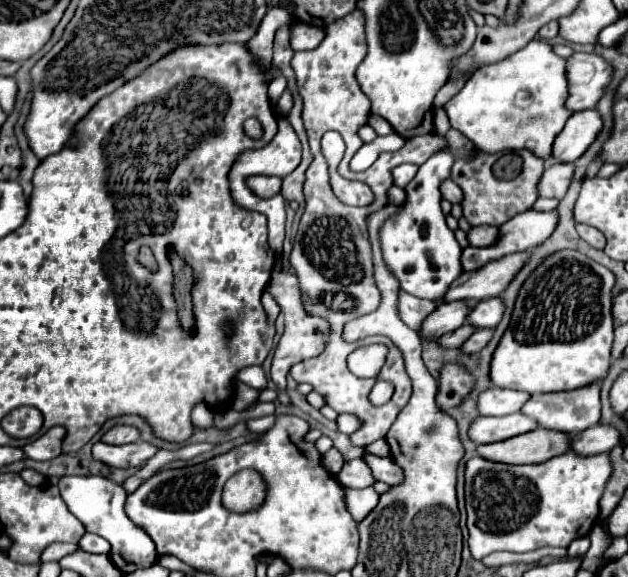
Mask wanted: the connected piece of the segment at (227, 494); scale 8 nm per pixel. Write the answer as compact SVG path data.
M244 469L232 475L222 491L222 505L233 513L254 511L264 502L267 487L258 471Z

